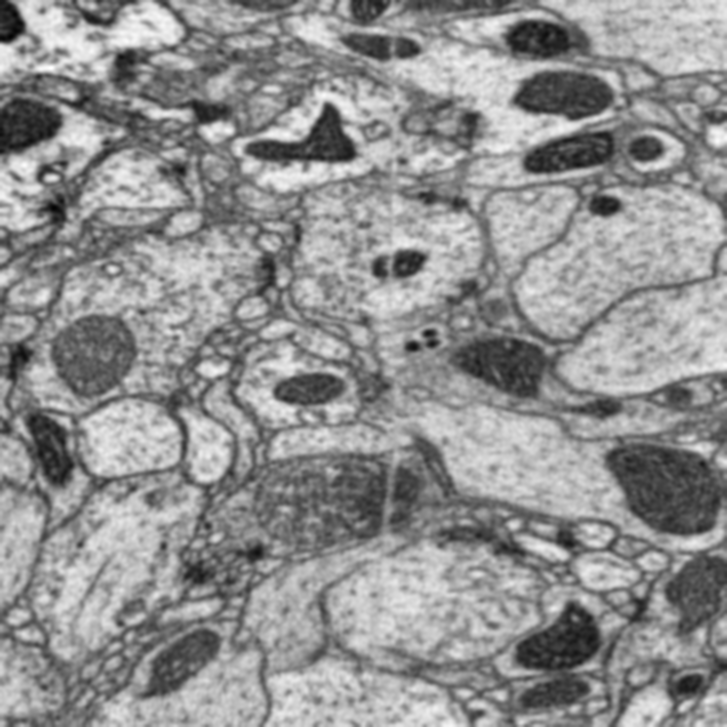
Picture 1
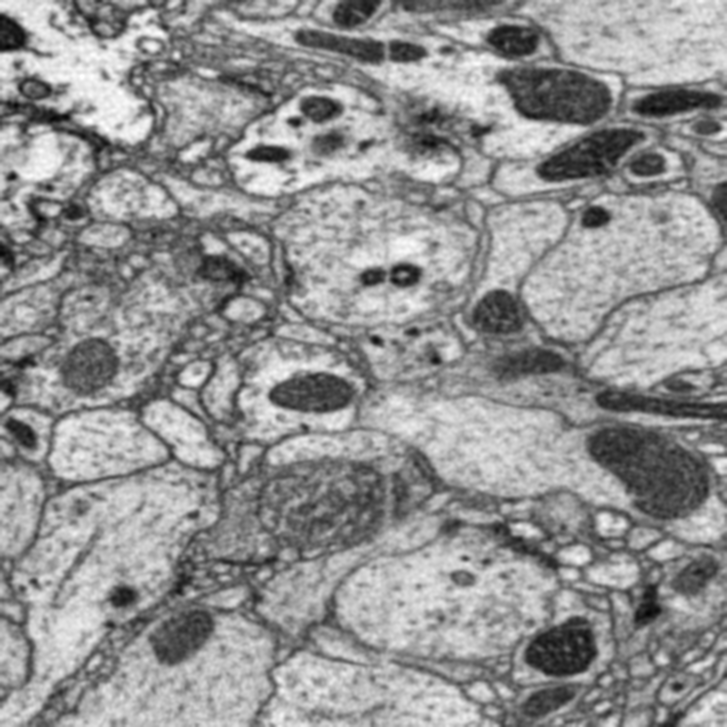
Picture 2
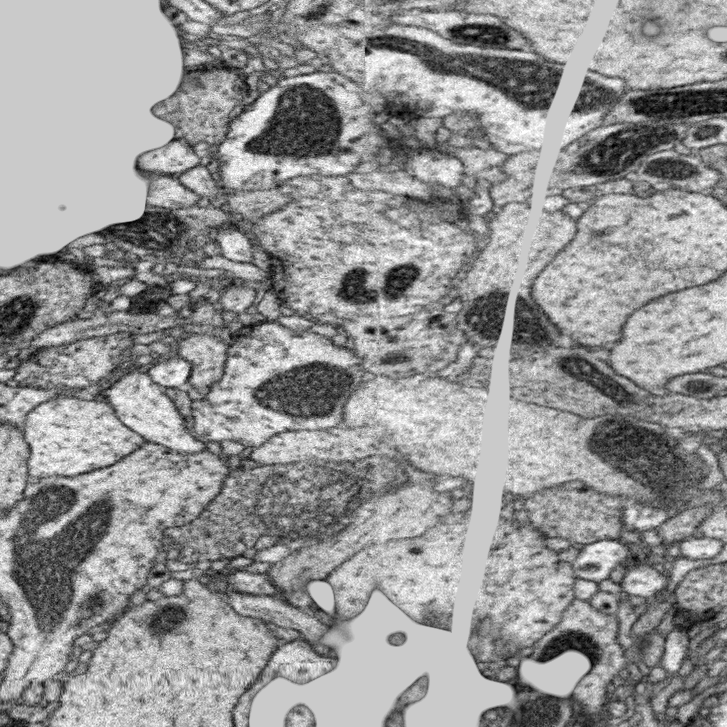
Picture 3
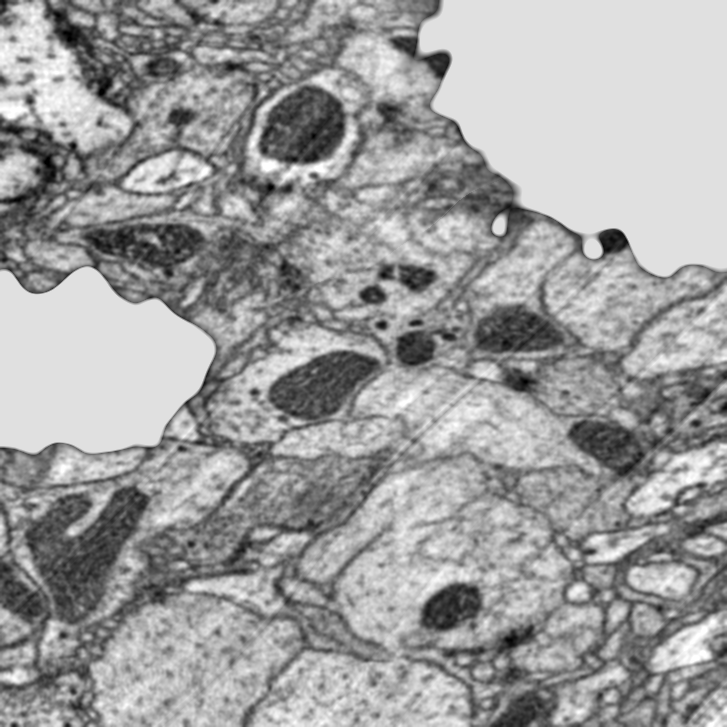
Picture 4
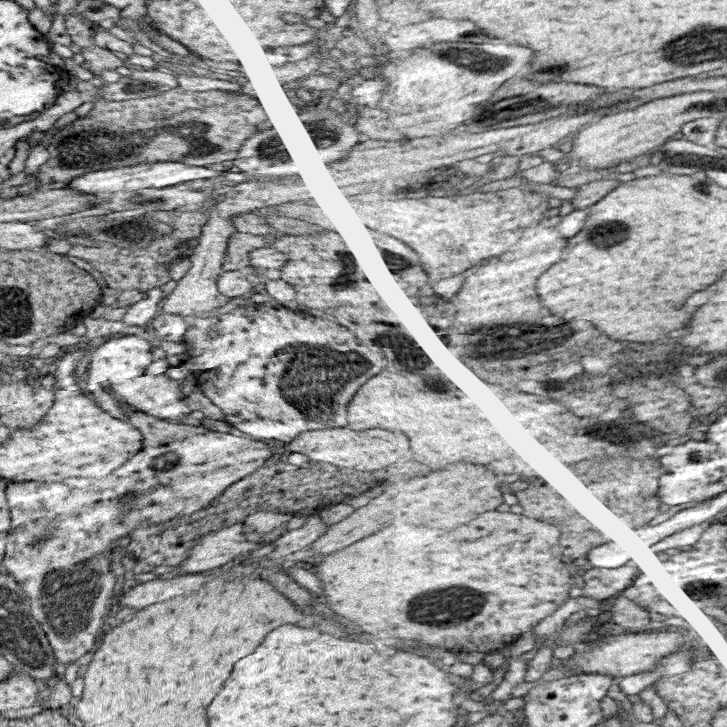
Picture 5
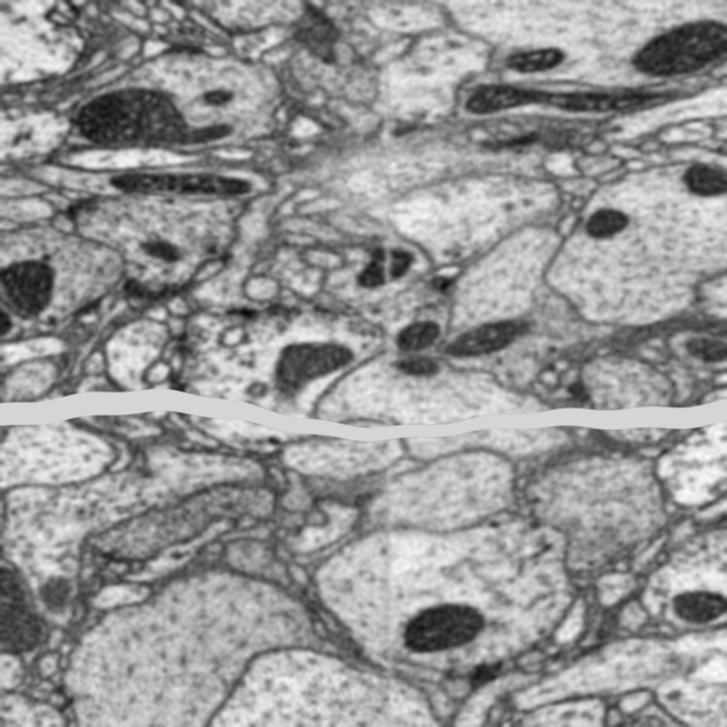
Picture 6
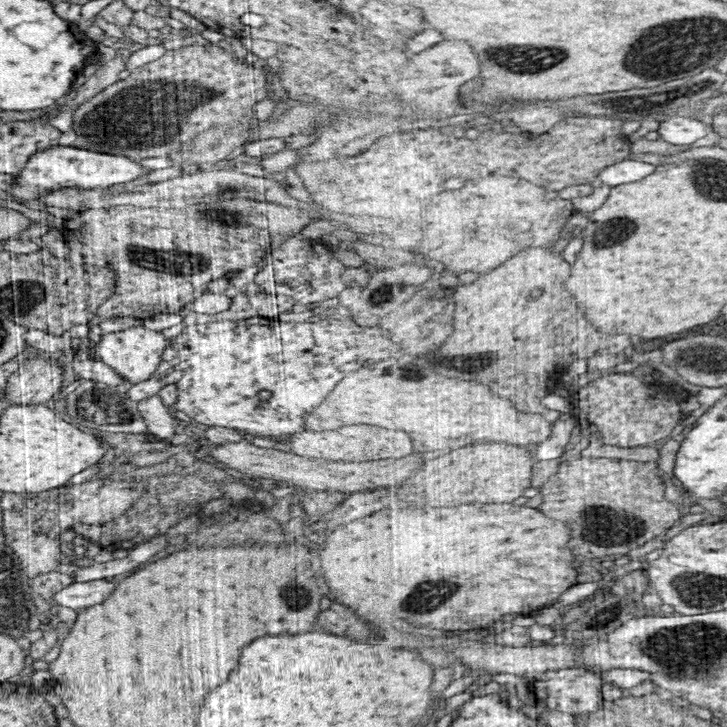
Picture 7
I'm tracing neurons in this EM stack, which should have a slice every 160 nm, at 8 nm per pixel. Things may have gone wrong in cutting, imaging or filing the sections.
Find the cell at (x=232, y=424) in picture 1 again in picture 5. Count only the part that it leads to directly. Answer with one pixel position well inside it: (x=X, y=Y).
(x=194, y=295)

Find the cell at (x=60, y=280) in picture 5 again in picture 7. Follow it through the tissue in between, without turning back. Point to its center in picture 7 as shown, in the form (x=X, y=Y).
(x=34, y=290)

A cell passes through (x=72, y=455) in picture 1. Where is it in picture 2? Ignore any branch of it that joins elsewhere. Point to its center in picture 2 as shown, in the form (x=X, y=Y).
(x=26, y=427)

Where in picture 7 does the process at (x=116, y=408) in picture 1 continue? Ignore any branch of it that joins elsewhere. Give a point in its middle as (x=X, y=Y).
(x=30, y=450)

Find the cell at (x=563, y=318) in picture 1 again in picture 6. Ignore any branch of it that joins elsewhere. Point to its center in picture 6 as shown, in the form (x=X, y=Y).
(x=644, y=242)

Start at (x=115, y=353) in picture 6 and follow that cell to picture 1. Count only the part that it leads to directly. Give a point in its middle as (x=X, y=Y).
(x=209, y=449)

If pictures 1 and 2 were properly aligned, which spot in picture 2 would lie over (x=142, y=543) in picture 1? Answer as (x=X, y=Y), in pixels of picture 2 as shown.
(x=138, y=539)

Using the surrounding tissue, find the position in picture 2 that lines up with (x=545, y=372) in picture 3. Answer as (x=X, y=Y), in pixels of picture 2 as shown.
(x=537, y=370)

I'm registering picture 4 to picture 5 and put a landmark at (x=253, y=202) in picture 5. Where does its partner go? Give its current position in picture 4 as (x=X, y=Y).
(x=270, y=205)

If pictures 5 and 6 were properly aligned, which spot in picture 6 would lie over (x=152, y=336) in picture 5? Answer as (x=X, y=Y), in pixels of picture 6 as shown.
(x=171, y=331)

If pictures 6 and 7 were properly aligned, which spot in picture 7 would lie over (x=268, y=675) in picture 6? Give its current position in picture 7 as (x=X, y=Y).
(x=273, y=667)

